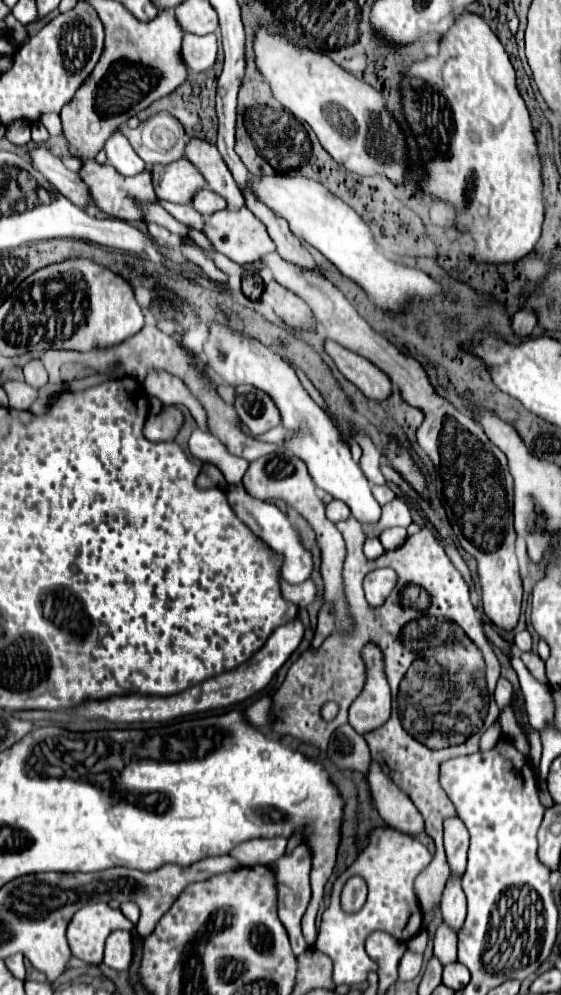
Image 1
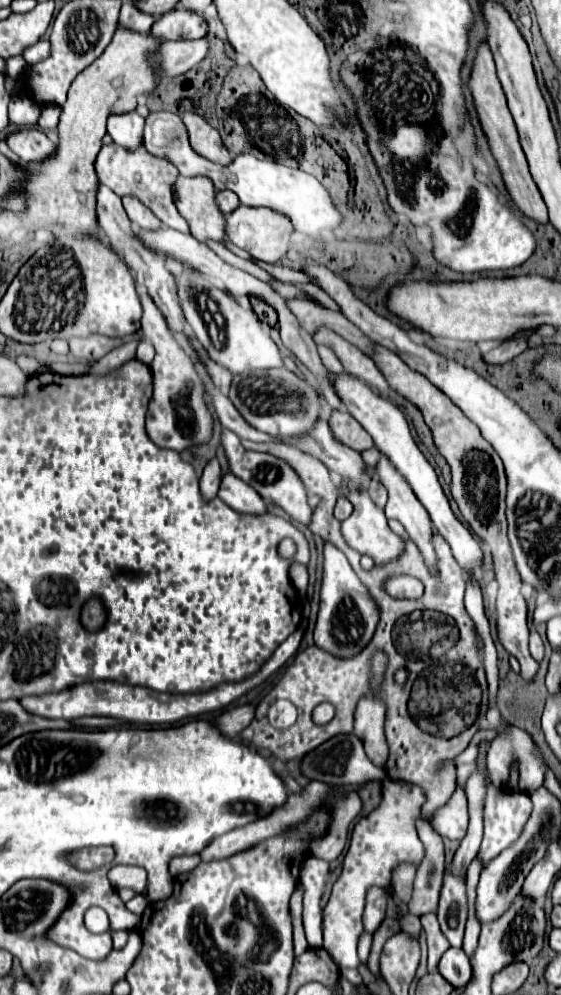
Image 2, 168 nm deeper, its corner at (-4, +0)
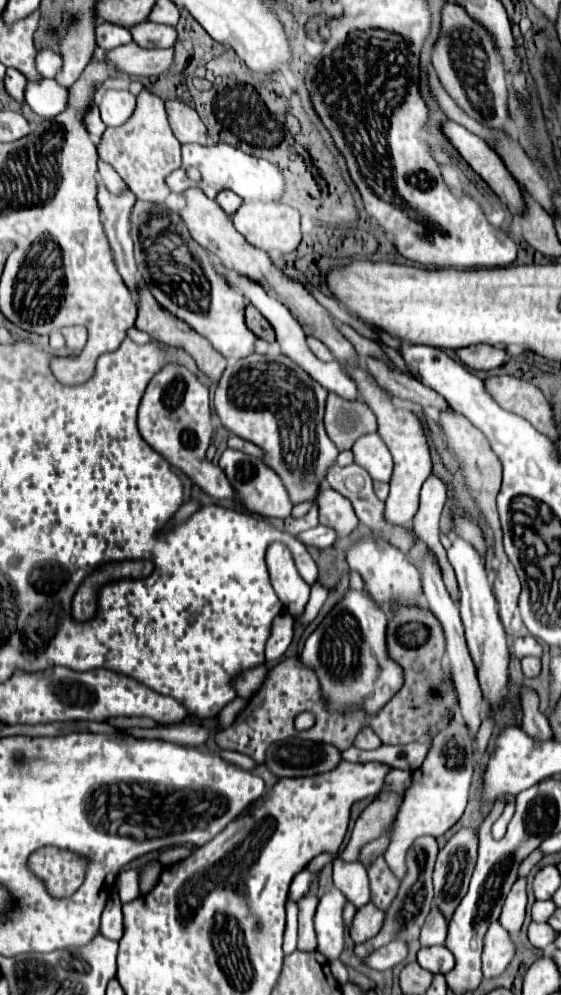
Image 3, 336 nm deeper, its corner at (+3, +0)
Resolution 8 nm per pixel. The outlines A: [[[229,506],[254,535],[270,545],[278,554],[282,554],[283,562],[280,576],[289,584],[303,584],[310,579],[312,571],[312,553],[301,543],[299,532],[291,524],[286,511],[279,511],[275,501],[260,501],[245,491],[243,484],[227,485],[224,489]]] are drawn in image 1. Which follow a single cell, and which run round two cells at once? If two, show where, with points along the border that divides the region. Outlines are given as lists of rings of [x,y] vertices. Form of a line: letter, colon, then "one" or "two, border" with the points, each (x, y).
A: one

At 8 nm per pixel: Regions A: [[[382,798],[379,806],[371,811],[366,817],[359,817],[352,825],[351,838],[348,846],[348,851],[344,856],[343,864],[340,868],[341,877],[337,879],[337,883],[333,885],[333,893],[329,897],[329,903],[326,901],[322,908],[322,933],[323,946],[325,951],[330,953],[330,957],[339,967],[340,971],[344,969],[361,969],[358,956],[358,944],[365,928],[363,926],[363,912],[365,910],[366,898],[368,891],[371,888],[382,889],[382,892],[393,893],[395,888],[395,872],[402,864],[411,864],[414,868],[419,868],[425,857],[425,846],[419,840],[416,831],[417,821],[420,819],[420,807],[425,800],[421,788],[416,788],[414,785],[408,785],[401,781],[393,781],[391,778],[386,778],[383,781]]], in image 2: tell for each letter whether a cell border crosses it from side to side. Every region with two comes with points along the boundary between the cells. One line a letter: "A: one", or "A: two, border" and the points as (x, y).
A: one

